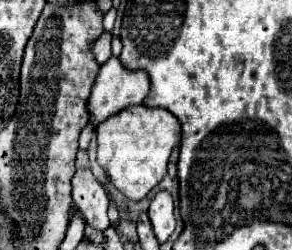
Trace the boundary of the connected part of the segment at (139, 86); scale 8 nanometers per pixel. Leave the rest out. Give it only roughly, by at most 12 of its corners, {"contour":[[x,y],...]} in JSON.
{"contour":[[110,57],[88,97],[90,125],[140,105],[148,77]]}

